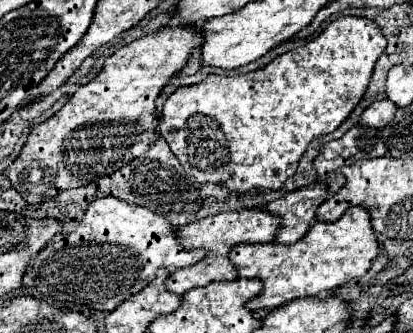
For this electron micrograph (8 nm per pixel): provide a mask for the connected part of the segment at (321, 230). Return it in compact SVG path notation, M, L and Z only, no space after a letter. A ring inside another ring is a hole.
M349 207L345 215L333 223L315 223L305 239L295 245L281 247L275 243L235 245L229 251L237 275L247 279L261 279L263 291L249 303L247 309L275 309L297 297L315 297L343 287L355 277L363 277L377 257L377 233L371 227L369 213L363 207Z

